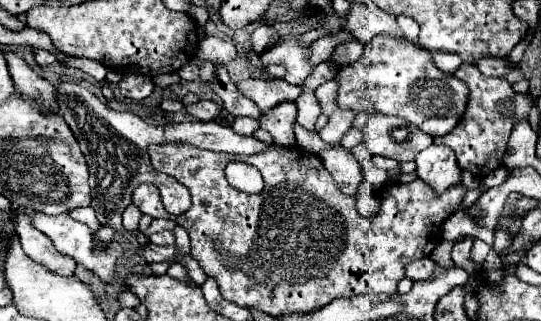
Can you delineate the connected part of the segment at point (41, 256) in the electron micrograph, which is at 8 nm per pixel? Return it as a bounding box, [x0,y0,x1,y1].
[16,209,74,275]

